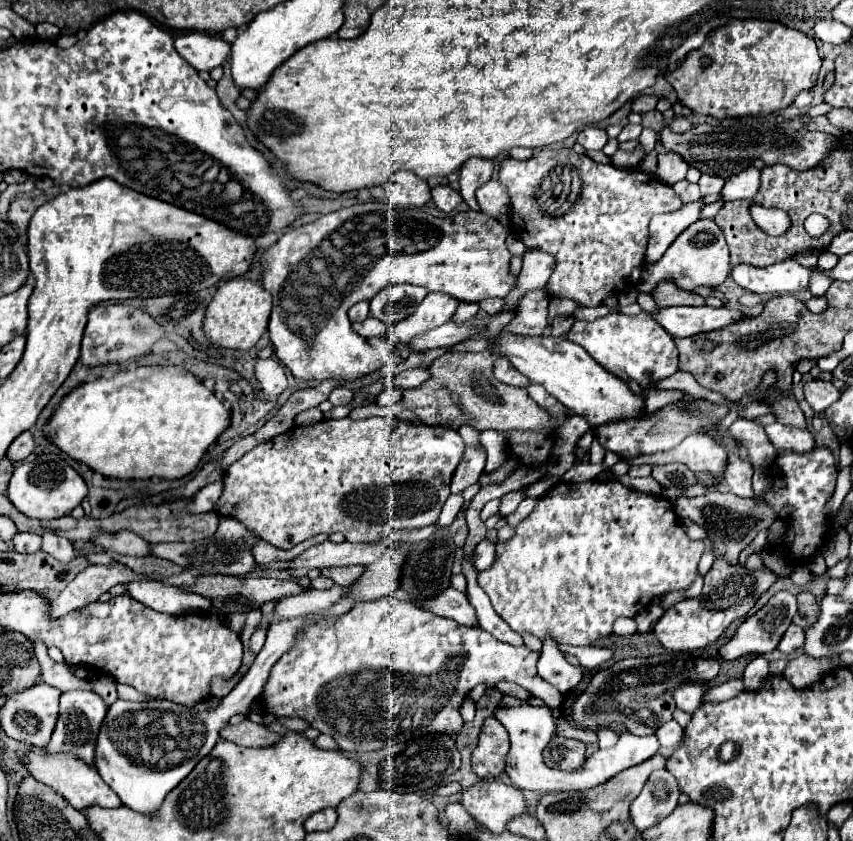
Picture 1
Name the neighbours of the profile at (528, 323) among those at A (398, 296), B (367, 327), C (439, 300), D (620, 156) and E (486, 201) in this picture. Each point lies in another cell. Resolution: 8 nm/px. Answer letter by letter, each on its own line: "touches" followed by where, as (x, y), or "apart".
A: apart
B: apart
C: apart
D: apart
E: apart

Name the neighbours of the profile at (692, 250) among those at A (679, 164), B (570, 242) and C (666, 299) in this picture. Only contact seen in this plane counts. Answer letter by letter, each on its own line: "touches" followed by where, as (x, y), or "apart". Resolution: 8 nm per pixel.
A: apart
B: touches (640, 276)
C: touches (656, 285)

